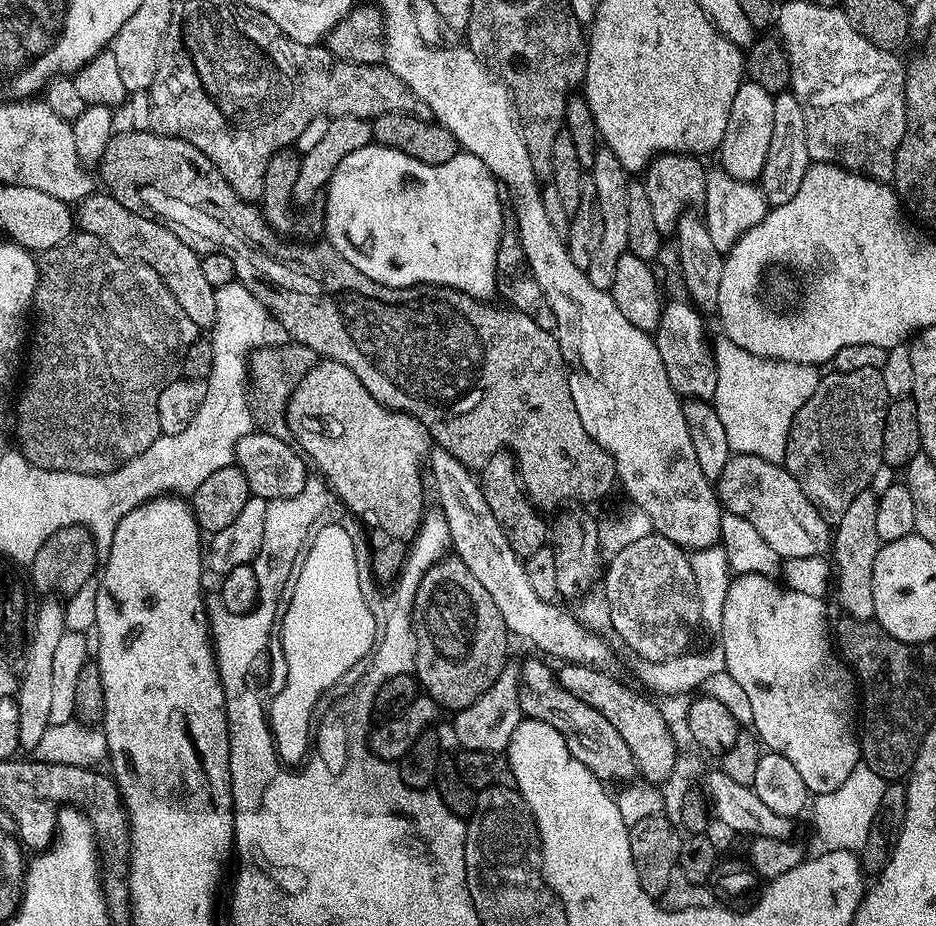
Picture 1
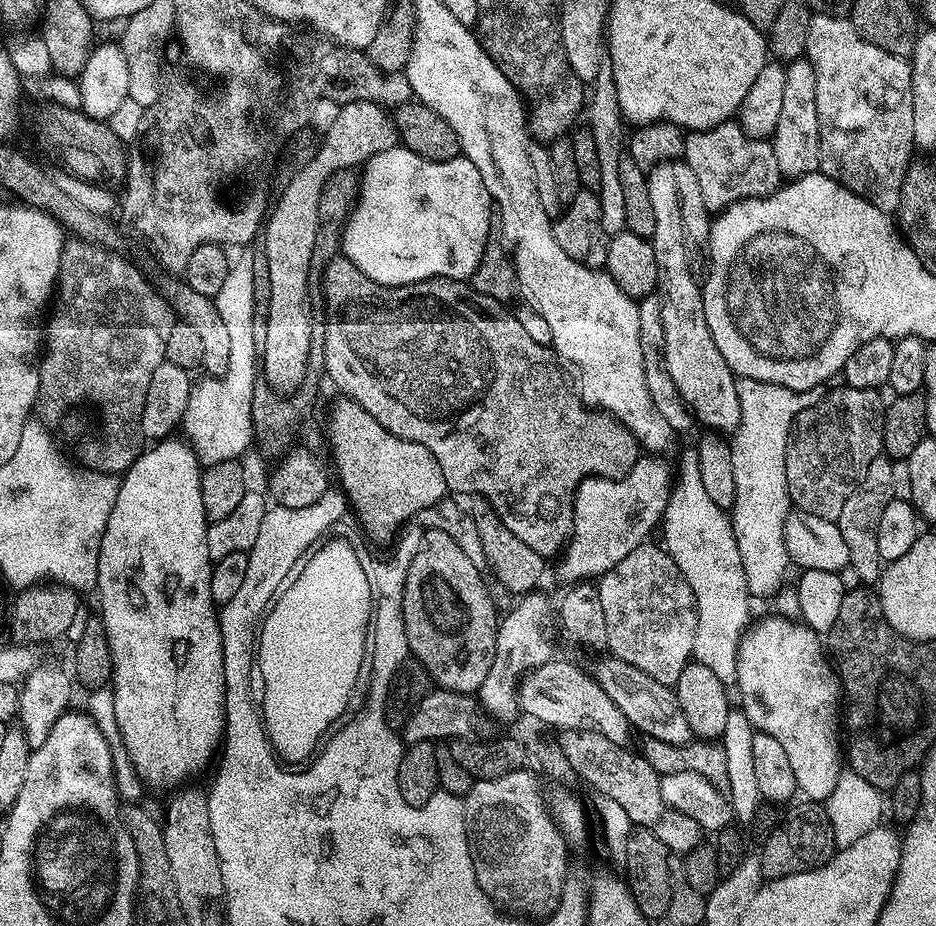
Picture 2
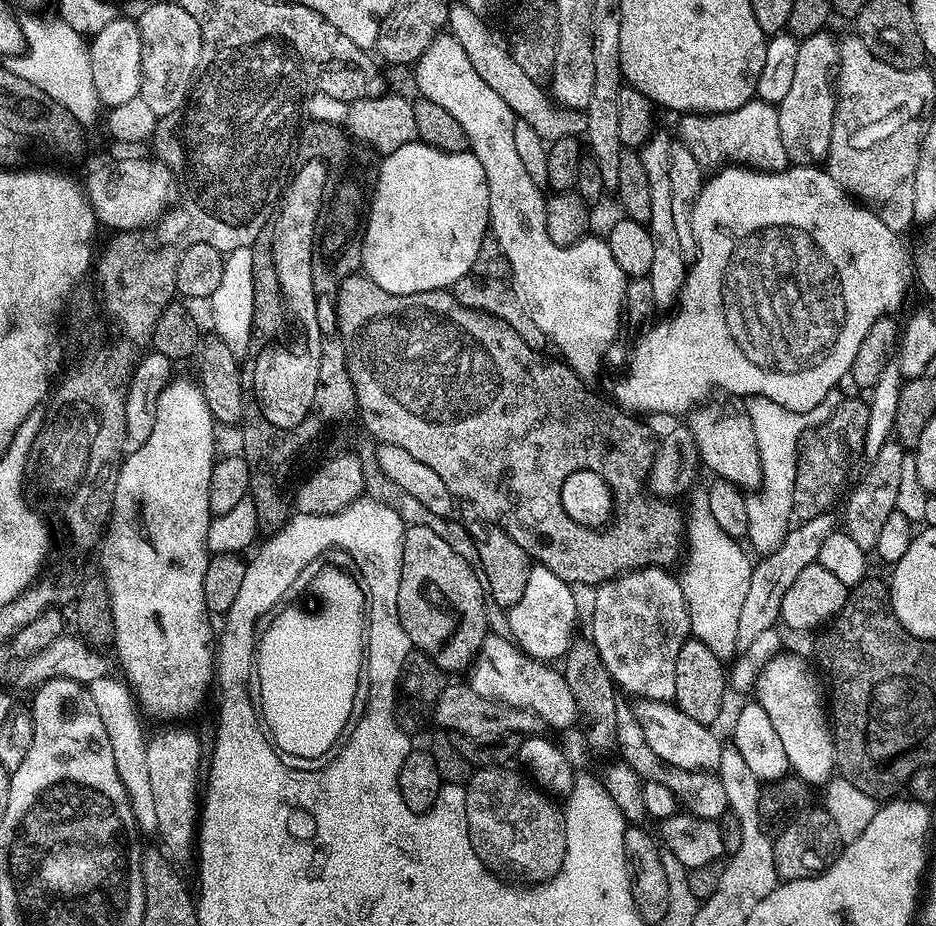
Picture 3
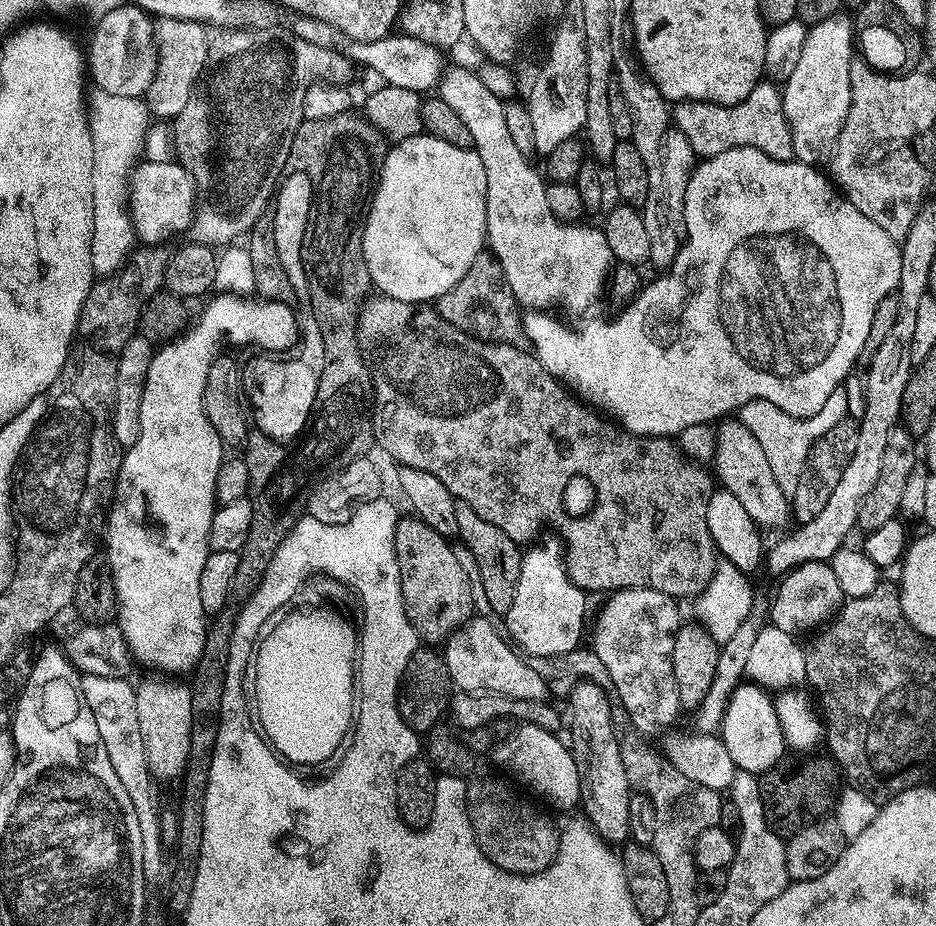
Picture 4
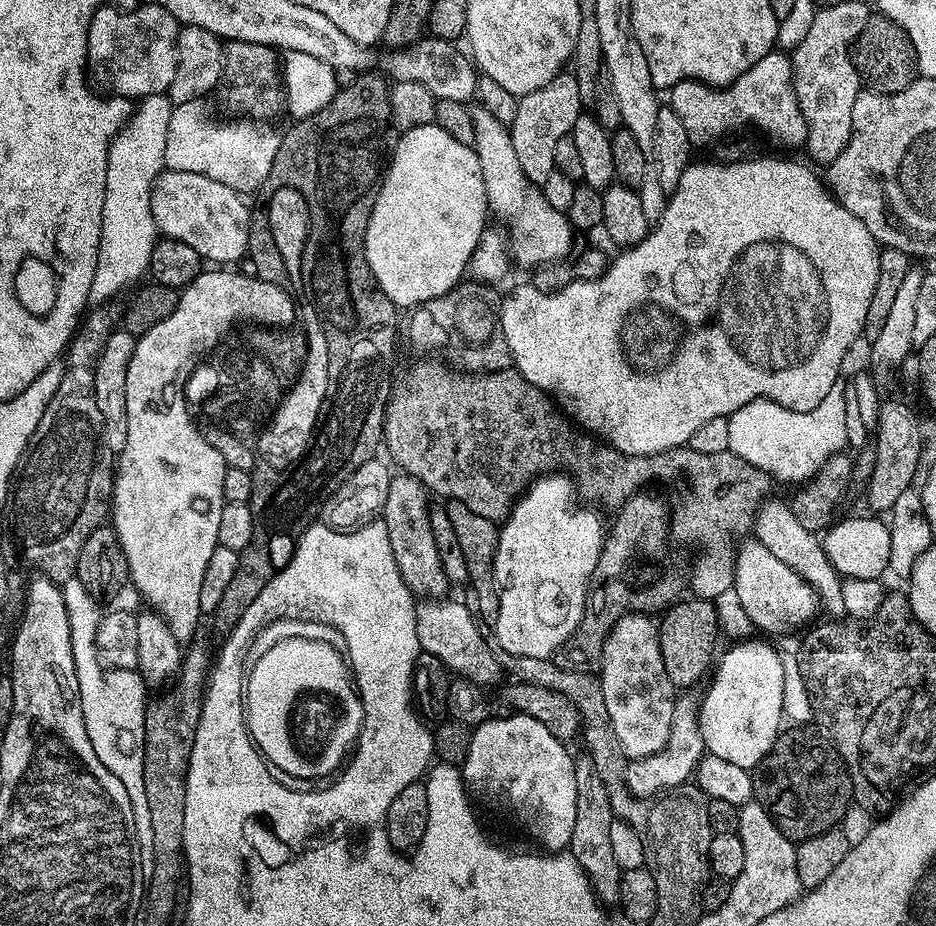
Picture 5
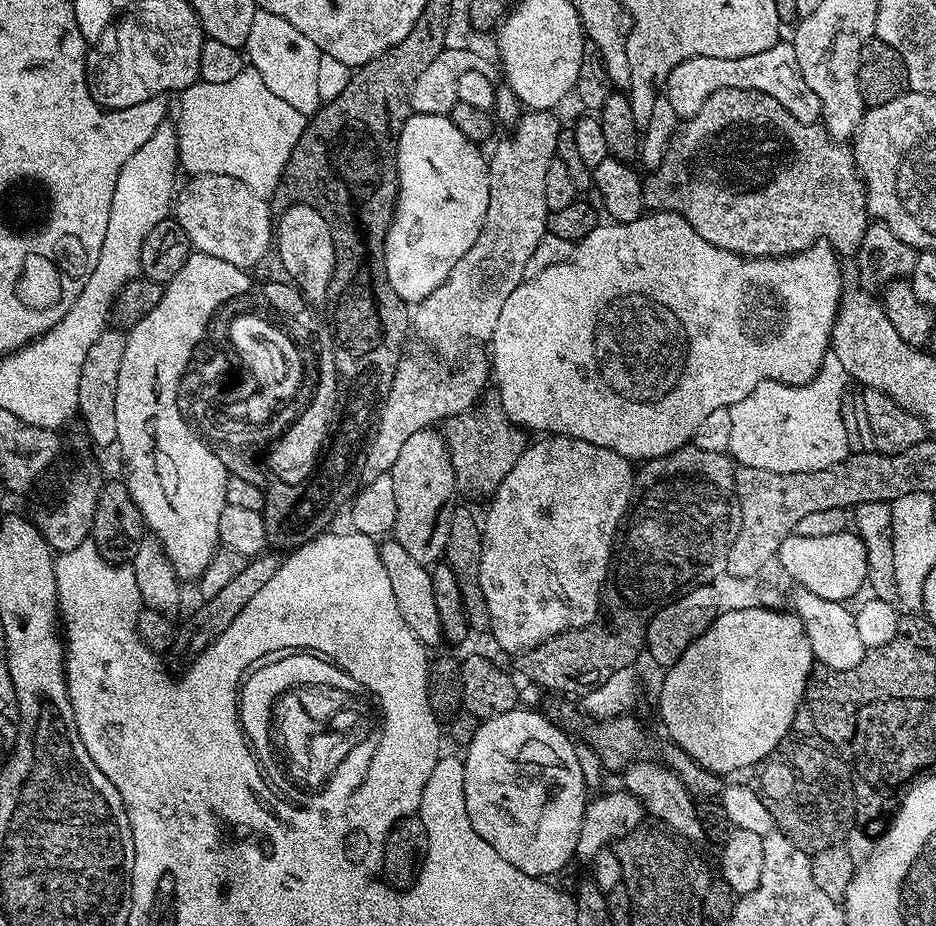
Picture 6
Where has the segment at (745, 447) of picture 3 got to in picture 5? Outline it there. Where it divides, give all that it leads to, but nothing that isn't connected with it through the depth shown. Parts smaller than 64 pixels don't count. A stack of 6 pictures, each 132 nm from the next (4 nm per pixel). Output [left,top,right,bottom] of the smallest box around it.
[755,503,845,617]

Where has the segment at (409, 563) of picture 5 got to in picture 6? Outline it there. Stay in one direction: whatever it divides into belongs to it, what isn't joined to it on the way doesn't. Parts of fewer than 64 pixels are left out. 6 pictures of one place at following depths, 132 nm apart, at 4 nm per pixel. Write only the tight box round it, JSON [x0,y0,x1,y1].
[390,433,454,565]

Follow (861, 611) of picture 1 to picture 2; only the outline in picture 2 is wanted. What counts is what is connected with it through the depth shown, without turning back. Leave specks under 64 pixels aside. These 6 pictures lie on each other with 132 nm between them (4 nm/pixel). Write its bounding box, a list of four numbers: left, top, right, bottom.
[839,454,896,586]

